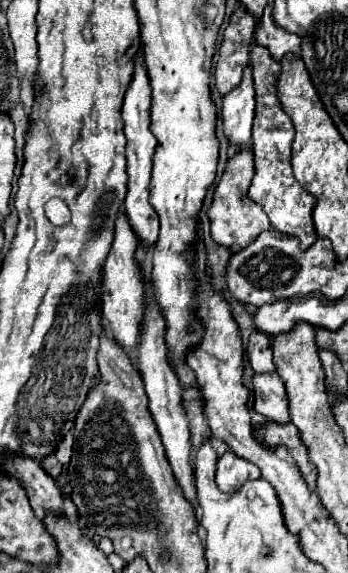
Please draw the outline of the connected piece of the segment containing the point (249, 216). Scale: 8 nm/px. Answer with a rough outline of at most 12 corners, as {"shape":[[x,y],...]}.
{"shape":[[251,144],[225,166],[209,210],[211,236],[233,252],[269,218],[247,196]]}

